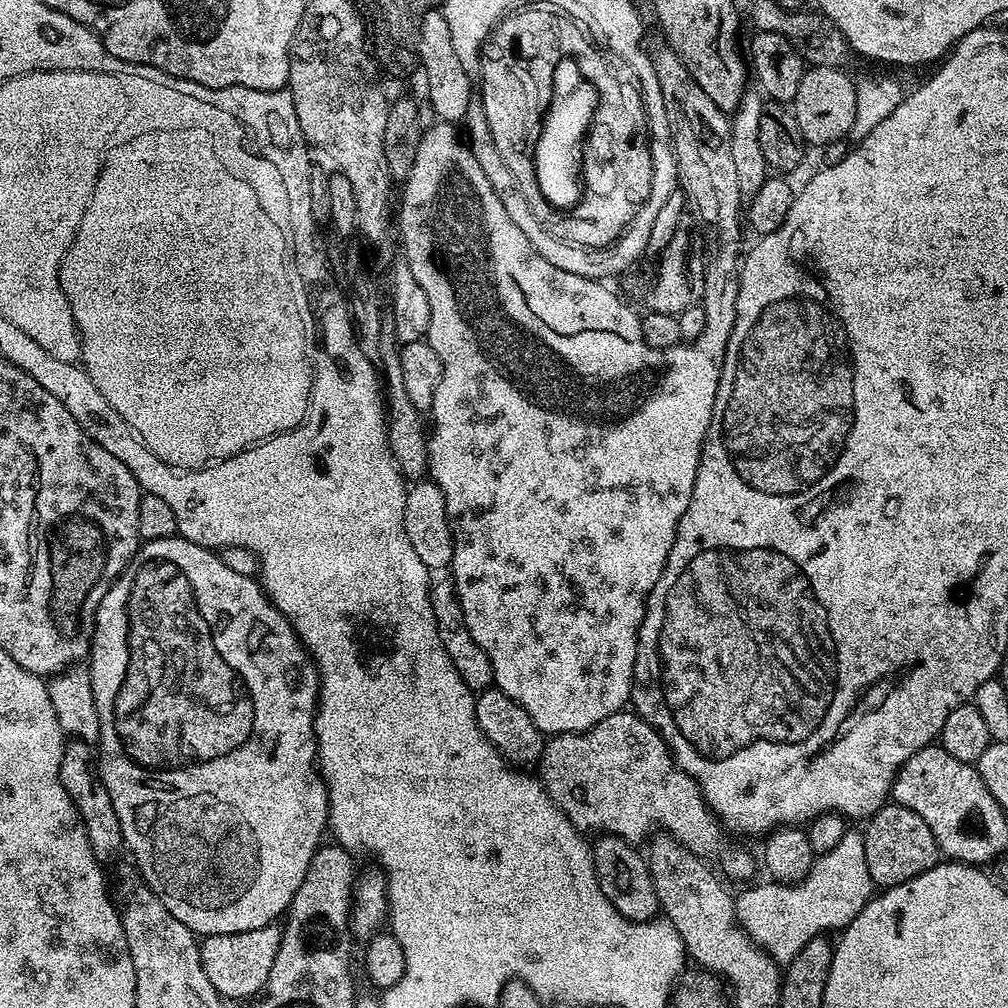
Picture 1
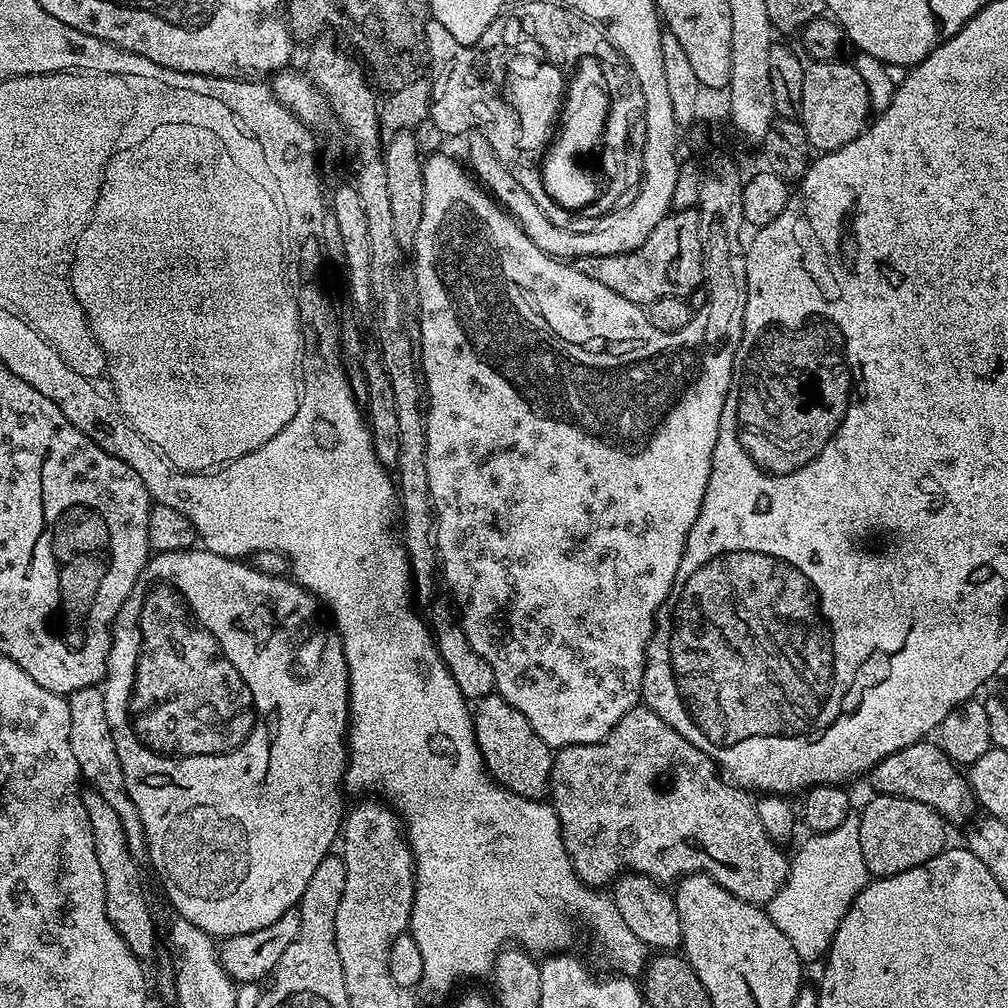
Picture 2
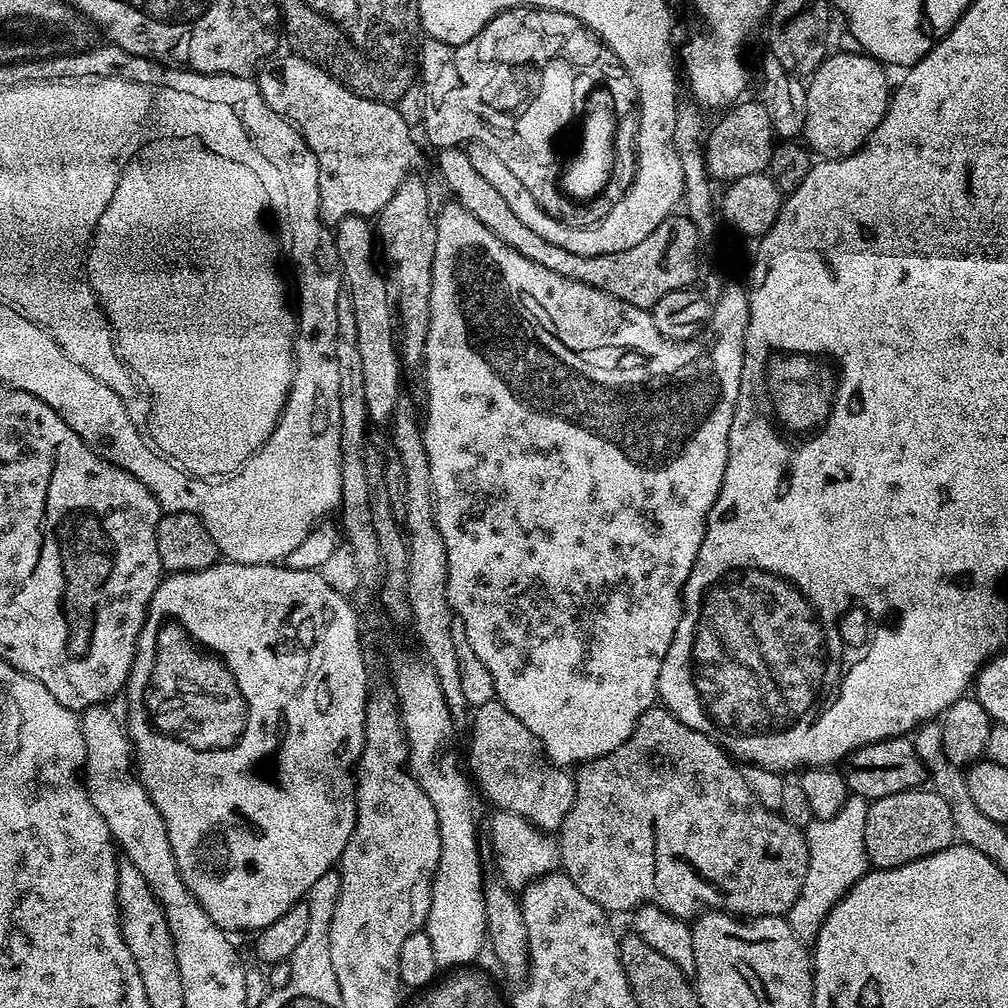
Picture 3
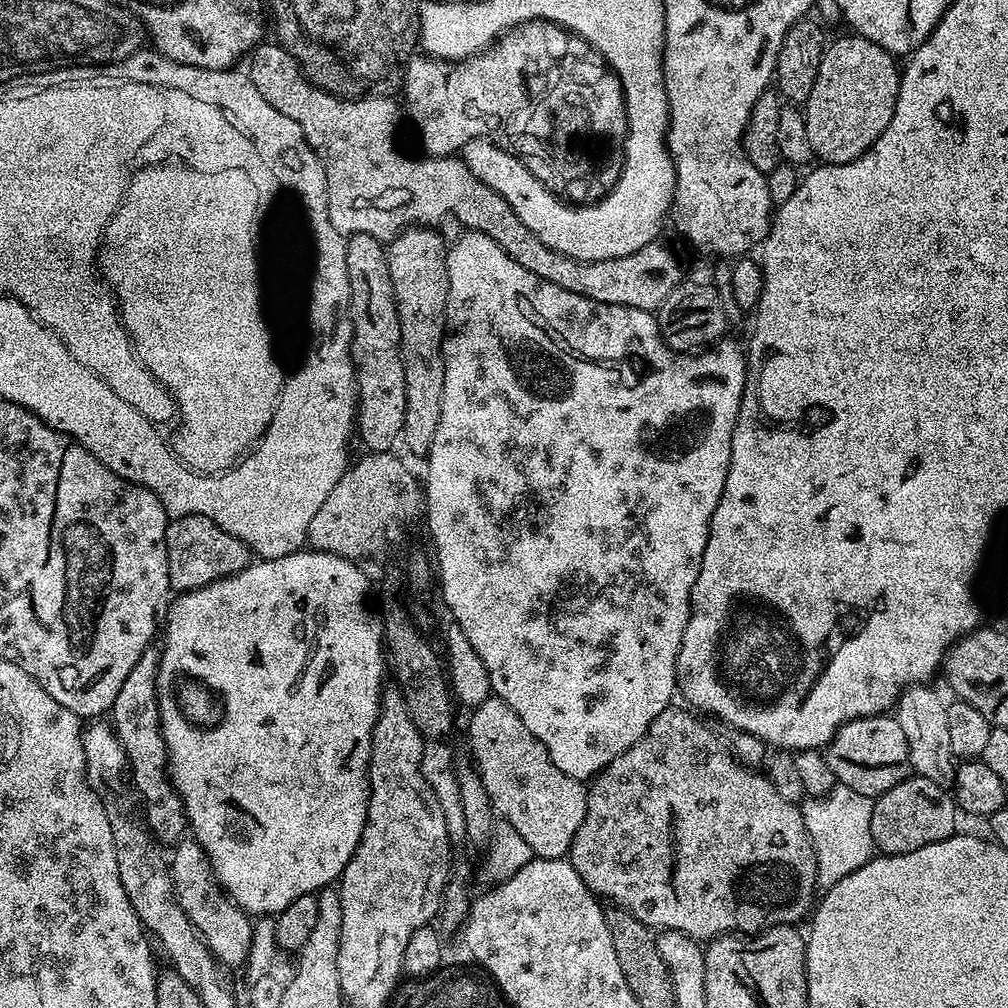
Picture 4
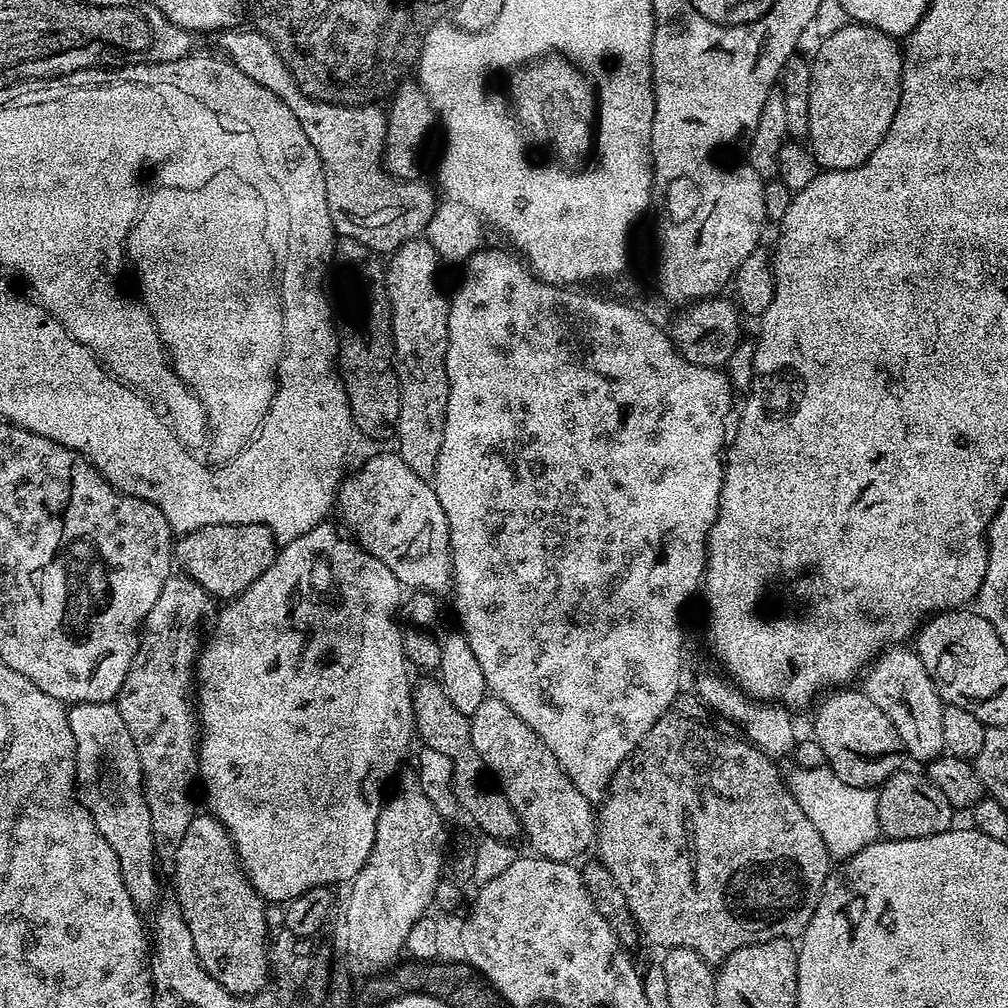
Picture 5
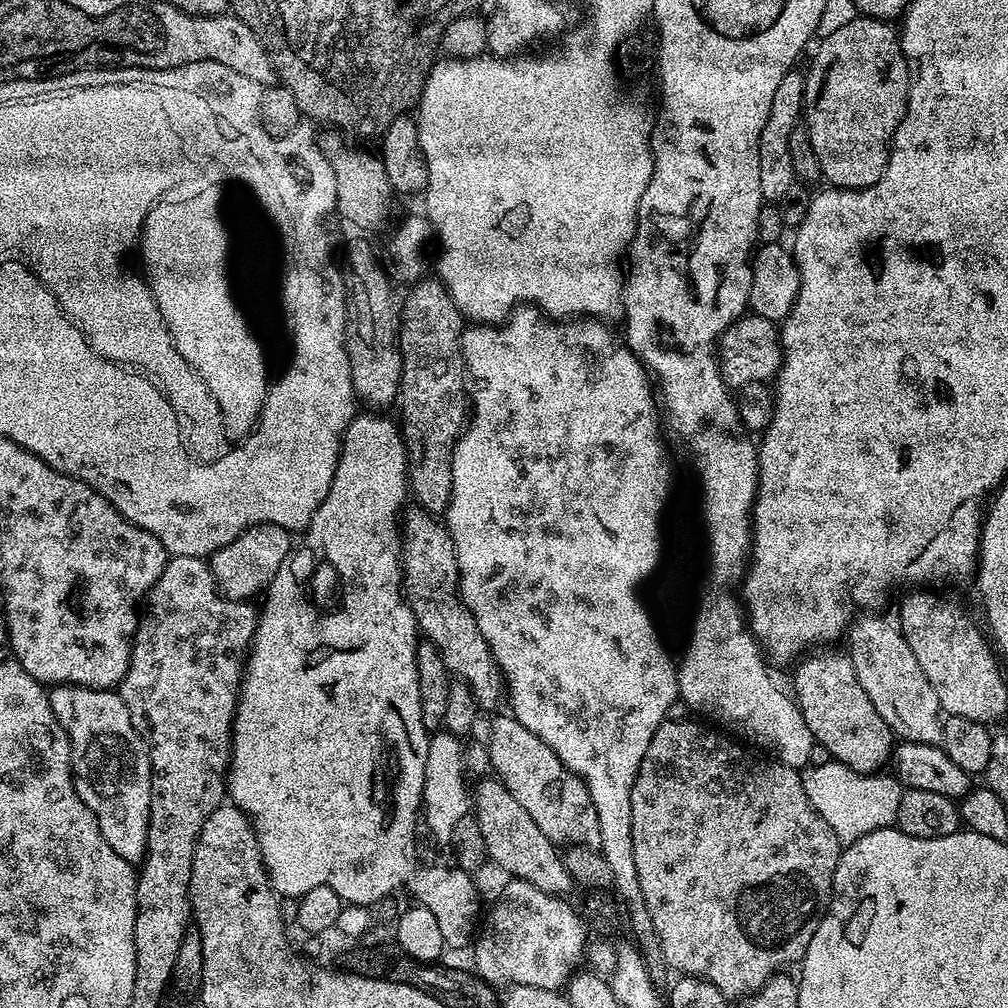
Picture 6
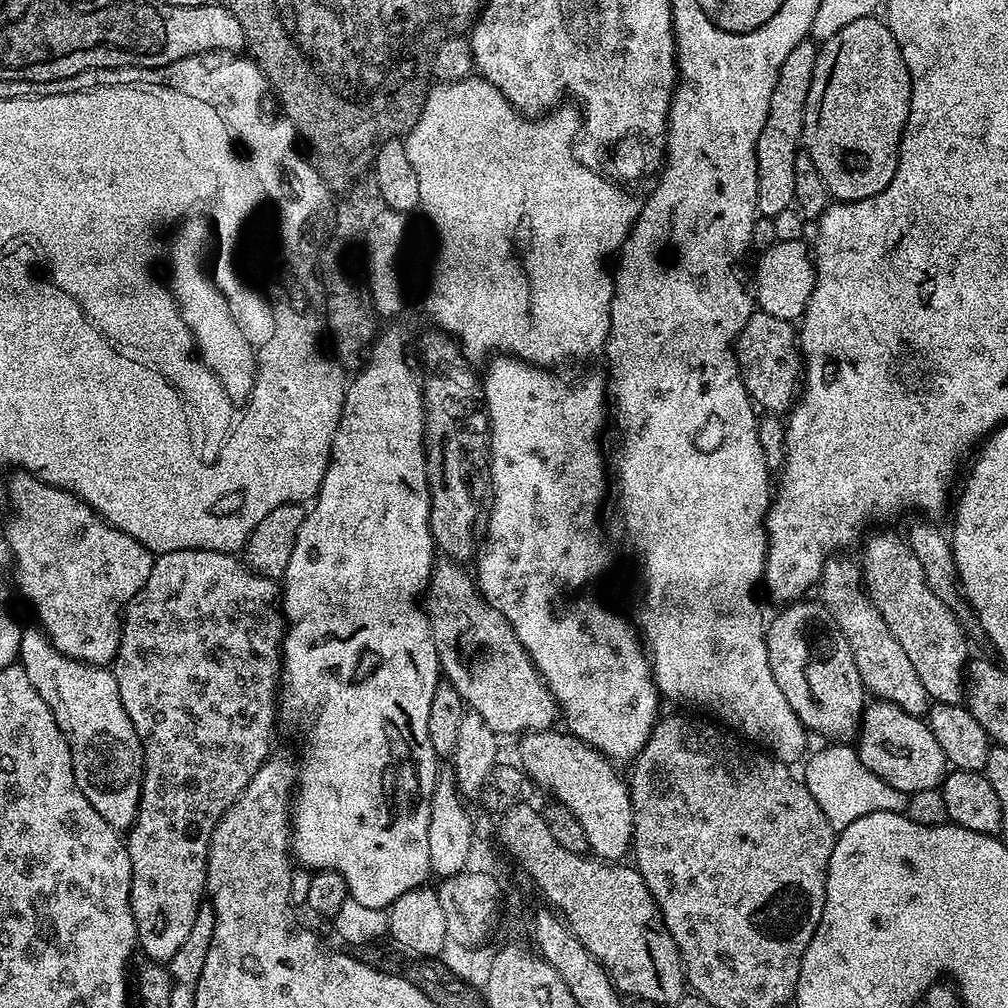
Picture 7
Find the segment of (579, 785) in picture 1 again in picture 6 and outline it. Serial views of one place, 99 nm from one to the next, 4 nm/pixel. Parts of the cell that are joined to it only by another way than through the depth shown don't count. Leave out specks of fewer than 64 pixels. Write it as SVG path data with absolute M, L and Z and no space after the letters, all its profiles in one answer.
M669 718L658 726L654 738L650 738L650 746L646 746L646 754L634 778L630 798L634 866L638 866L638 882L642 886L642 898L646 898L646 910L650 910L650 918L654 921L656 939L660 941L665 965L673 973L697 976L718 986L720 993L726 997L743 998L751 996L770 977L787 969L784 968L787 964L795 965L804 959L806 946L810 938L814 938L814 930L818 930L818 922L823 918L824 910L828 906L834 870L840 861L842 841L810 806L806 798L803 775L797 769L786 766L775 758L765 758L749 750L743 743L737 742L731 735L715 727L712 728L703 728L692 720Z

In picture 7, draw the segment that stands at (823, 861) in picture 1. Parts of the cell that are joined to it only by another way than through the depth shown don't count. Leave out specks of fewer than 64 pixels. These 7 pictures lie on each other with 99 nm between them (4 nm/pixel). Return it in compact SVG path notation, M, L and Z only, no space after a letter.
M829 743L822 754L809 755L804 766L802 782L834 829L850 826L850 822L858 822L858 818L866 818L866 814L904 812L907 809L909 793L894 790L890 782L882 782L878 774L866 770L860 761L859 751L847 743Z

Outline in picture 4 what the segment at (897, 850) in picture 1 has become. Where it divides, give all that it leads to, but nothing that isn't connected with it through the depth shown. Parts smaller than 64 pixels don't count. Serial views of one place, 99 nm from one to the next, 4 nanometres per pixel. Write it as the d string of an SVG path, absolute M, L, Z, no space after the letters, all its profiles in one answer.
M912 774L907 780L898 782L898 786L875 797L870 814L870 838L874 838L877 853L886 856L910 854L910 850L922 850L922 846L957 835L956 816L958 805L948 788L930 782L930 778Z

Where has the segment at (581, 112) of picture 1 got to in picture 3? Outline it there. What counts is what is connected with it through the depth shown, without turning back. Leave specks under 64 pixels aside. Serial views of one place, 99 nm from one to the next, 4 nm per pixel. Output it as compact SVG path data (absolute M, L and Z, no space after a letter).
M609 87L596 88L588 96L582 121L582 138L578 152L571 158L570 164L561 173L561 188L569 199L585 202L599 197L609 187L612 180L615 158L615 136L619 115L616 110L612 91Z

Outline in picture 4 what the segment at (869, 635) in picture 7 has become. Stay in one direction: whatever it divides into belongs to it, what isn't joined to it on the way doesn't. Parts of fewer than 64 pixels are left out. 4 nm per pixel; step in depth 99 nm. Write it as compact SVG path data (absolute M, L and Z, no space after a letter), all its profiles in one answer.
M928 686L905 688L894 705L896 721L902 726L902 734L906 734L906 746L910 750L912 772L922 778L930 778L930 782L943 788L948 788L955 781L958 767L954 750L950 750L947 713L945 701L940 701L939 694L931 692Z

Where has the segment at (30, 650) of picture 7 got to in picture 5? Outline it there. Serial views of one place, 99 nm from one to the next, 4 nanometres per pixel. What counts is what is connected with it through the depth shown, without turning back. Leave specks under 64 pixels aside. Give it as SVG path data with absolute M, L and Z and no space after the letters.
M115 703L73 704L68 708L68 721L76 747L76 786L80 803L94 818L94 824L102 838L110 842L110 850L118 854L122 882L126 882L126 890L137 912L147 914L160 900L160 876L156 873L158 857L154 846L154 830L150 822L150 806L144 797L144 779L142 766L138 762L138 746L134 746L134 738L130 738L130 730L126 730L126 722L122 722L122 714Z

